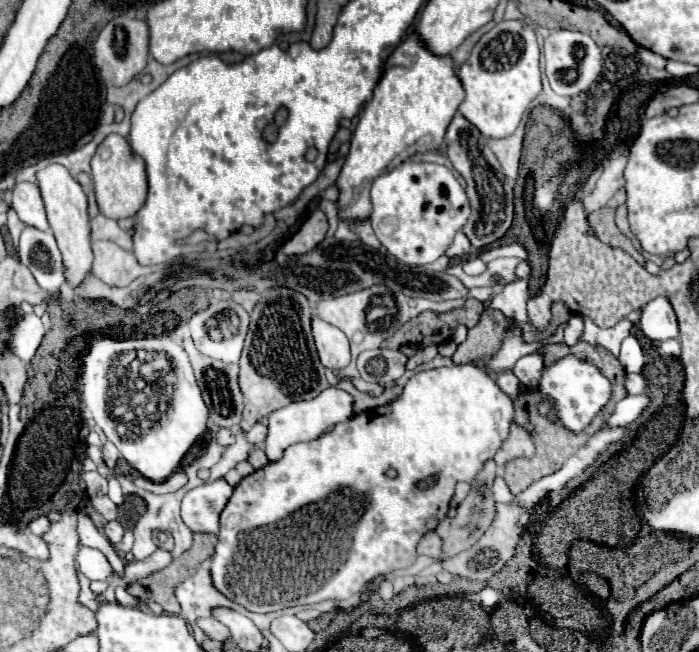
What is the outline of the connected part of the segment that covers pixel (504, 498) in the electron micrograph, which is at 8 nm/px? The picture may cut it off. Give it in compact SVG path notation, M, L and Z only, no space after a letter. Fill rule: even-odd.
M500 476L494 480L492 492L494 492L494 500L496 500L496 502L512 502L512 498L514 498L514 496L510 494L506 482L504 482Z

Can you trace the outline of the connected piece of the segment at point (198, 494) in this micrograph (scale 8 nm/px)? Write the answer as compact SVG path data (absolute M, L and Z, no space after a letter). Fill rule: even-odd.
M224 478L214 482L206 482L194 490L190 490L182 500L182 520L192 532L208 532L218 534L220 528L220 512L228 504L234 486L230 486Z

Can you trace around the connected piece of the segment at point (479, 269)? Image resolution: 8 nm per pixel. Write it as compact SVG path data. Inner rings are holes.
M470 258L462 266L464 266L464 272L470 274L470 276L478 276L478 274L482 274L486 270L486 264L480 258Z

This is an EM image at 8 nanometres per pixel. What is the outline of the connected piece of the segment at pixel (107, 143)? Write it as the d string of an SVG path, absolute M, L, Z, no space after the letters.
M118 134L106 136L106 140L98 146L92 158L92 178L94 178L96 200L104 216L120 220L120 218L134 216L144 206L144 200L148 194L146 168L142 158L132 152L132 146L128 144L126 138Z

